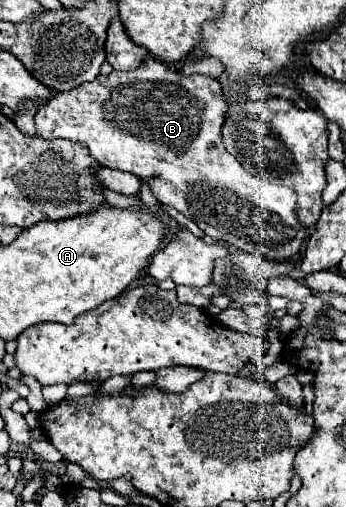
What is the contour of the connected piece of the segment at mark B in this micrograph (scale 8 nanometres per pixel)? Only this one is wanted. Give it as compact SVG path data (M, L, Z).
M146 56L136 70L98 74L92 82L56 94L52 102L40 106L34 120L42 138L80 142L100 166L132 172L149 185L158 202L172 206L186 218L194 220L214 240L226 240L234 248L258 254L266 260L296 262L308 236L308 226L304 226L296 214L296 192L282 182L276 182L276 178L268 178L268 174L264 174L264 178L252 176L232 154L226 152L222 144L226 110L228 104L218 80L206 76L184 78L164 62Z

